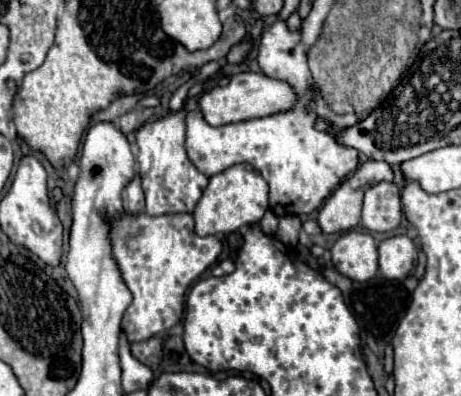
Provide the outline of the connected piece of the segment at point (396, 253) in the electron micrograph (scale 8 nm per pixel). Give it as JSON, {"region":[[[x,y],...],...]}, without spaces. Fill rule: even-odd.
{"region":[[[395,235],[379,243],[379,273],[385,279],[405,279],[417,259],[417,247],[407,235]]]}

